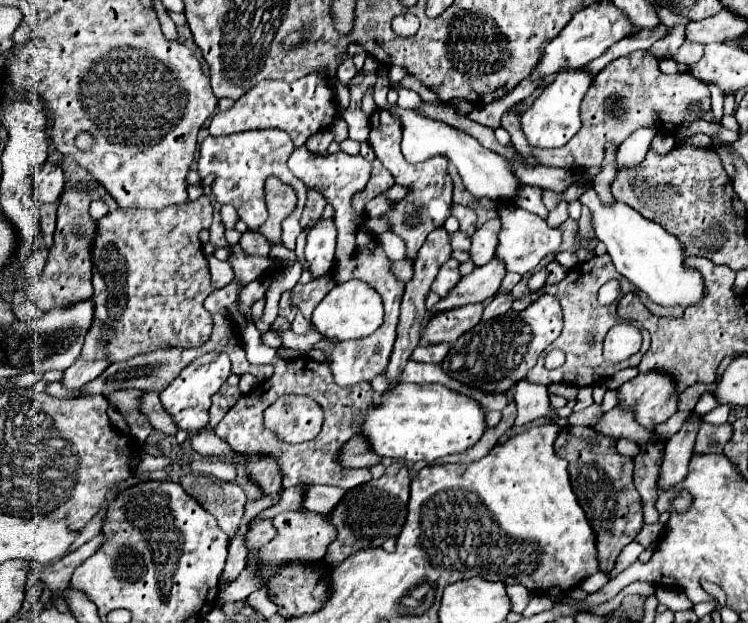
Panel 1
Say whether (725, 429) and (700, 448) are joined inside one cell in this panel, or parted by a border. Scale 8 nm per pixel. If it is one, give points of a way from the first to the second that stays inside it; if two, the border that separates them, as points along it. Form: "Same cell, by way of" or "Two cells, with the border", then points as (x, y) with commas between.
Same cell, by way of (711, 439)

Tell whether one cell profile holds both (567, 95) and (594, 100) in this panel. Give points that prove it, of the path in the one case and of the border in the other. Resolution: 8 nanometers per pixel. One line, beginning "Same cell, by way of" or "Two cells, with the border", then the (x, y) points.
Two cells, with the border (522, 113), (520, 127), (529, 146), (543, 149), (565, 146), (581, 129), (580, 105), (584, 100), (585, 94), (589, 91), (594, 77)

